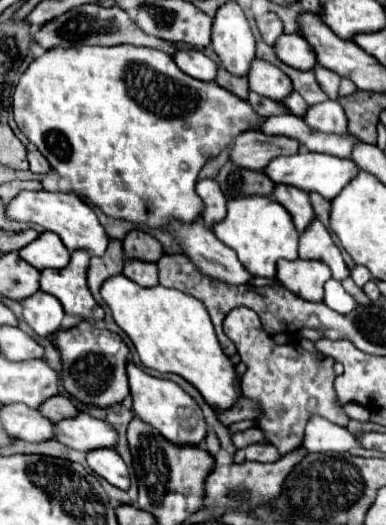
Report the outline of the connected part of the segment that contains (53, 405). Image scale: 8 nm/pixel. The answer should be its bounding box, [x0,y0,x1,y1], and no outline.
[38,396,78,422]

